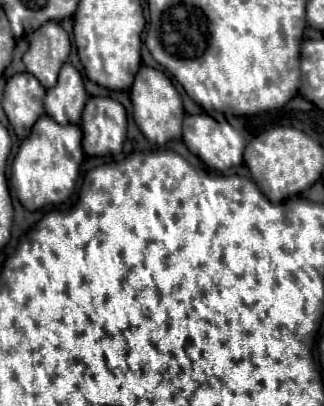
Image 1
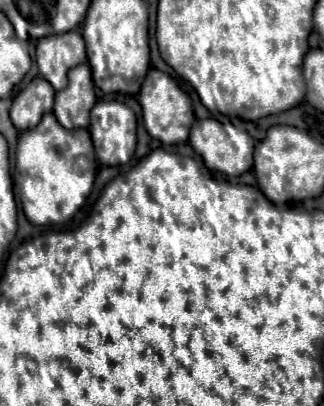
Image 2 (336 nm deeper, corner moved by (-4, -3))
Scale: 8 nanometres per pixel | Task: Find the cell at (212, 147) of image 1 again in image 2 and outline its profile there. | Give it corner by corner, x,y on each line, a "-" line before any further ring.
216,113
209,118
196,119
190,131
190,145
204,159
204,165
226,175
240,175
244,171
250,171
253,167
254,139
244,133
244,130
235,127
225,115

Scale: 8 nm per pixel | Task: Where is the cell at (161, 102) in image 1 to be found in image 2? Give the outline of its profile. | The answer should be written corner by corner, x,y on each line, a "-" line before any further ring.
150,69
144,83
142,83
142,89
138,93
138,101
142,105
146,131
154,139
158,139
158,141
162,141
166,145
186,143
188,141
190,125
194,123
192,101
190,101
190,95
168,73
162,73
158,69

